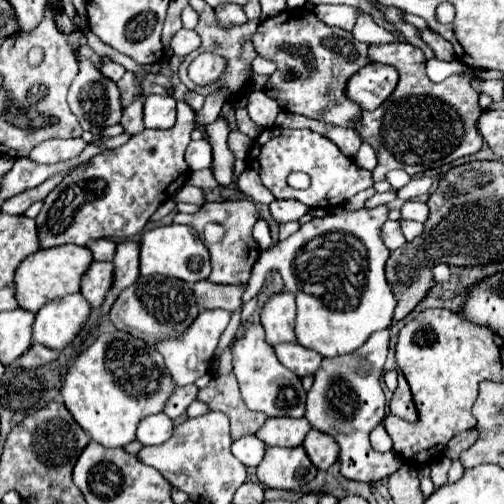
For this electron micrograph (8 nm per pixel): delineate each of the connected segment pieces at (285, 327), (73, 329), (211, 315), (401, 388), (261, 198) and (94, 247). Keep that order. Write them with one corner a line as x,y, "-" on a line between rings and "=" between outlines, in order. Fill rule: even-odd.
289,290
273,294
263,306
261,324
271,346
295,342
295,296
=
81,294
57,298
35,316
33,324
33,340
45,344
47,348
61,350
71,344
85,322
89,320
91,306
=
203,310
201,316
197,316
197,320
189,326
189,332
185,332
185,336
179,336
177,340
163,340
161,344
155,344
157,352
161,352
165,356
165,364
171,370
173,380
177,380
177,386
193,384
199,376
209,372
215,348
219,344
223,330
229,324
229,318
231,318
231,312
227,312
227,310
=
399,374
399,386
393,392
393,398
389,402
389,409
393,416
405,418
409,422
417,420
417,412
415,412
415,404
413,404
413,398
411,398
409,384
401,374
=
247,168
237,180
235,180
235,184
237,184
237,188
241,190
241,192
245,192
247,196
251,196
255,202
259,202
259,204
271,204
273,200
275,200
275,196
261,184
261,180
259,180
259,176
257,176
257,172
253,170
253,168
=
93,240
87,246
93,252
95,260
107,260
107,262
113,260
115,250
117,250
117,242
115,240

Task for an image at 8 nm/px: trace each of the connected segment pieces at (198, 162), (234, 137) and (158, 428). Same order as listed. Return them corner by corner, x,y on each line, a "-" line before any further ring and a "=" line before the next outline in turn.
197,140
187,146
185,160
189,164
189,170
201,170
211,166
211,144
207,140
=
231,132
229,134
229,148
235,152
235,158
247,158
249,150
251,150
251,138
241,134
241,132
=
153,414
153,416
147,416
145,420
141,420
141,424
137,428
137,440
143,446
163,444
173,434
173,428
175,428
175,424
167,414

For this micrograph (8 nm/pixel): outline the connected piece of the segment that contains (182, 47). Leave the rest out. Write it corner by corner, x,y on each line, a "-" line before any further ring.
181,28
181,30
173,36
173,40
171,40
171,50
173,50
175,56
185,58
185,56
191,54
193,50
197,50
199,44
201,44
201,38
199,38
199,34
197,34
195,30
185,30
185,28

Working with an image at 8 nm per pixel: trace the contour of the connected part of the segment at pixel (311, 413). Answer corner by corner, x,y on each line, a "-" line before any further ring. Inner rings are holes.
373,332
369,340
351,352
349,356
337,356
323,360
315,374
315,384
307,392
307,414
305,418
313,428
333,436
339,446
341,474
349,480
375,484
401,468
403,460
395,452
375,452
369,444
369,432
385,418
385,394
381,390
383,364
389,352
389,332

